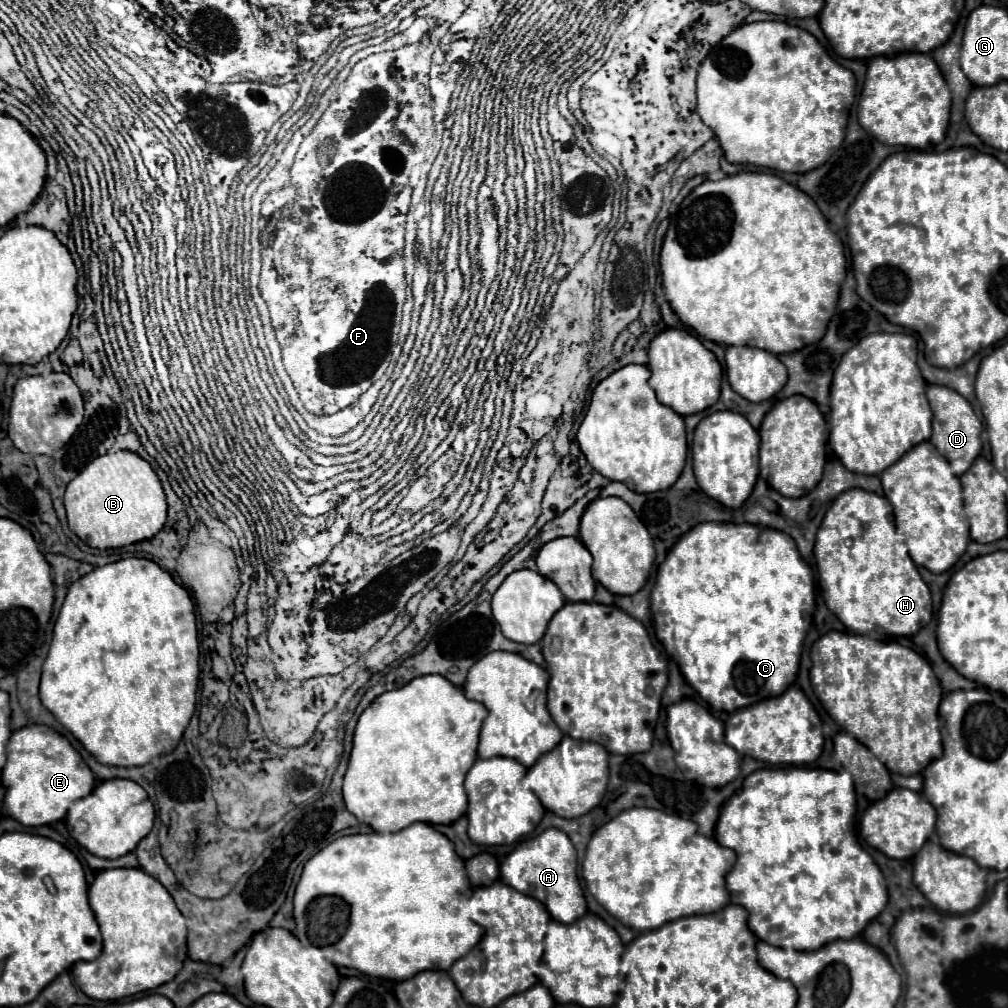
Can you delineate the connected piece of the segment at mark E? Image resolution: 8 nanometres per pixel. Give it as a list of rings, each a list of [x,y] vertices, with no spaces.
[[[27,725],[13,731],[7,743],[7,763],[1,773],[5,787],[3,805],[9,817],[25,827],[39,827],[61,821],[73,801],[87,797],[95,787],[95,777],[67,737],[47,725]]]

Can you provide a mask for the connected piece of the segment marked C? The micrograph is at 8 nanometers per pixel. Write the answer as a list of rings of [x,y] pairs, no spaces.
[[[699,523],[675,547],[667,553],[665,561],[657,569],[657,583],[651,591],[651,613],[655,621],[655,635],[659,643],[665,647],[667,655],[673,657],[679,663],[679,669],[687,683],[701,695],[703,701],[709,703],[715,711],[739,711],[743,707],[755,705],[763,699],[781,695],[790,685],[794,684],[799,669],[799,657],[801,657],[801,645],[805,639],[805,633],[811,625],[813,611],[815,611],[815,584],[811,567],[803,561],[799,555],[795,543],[791,543],[789,535],[783,535],[781,531],[769,529],[769,527],[755,527],[749,523],[737,525],[737,523]]]

